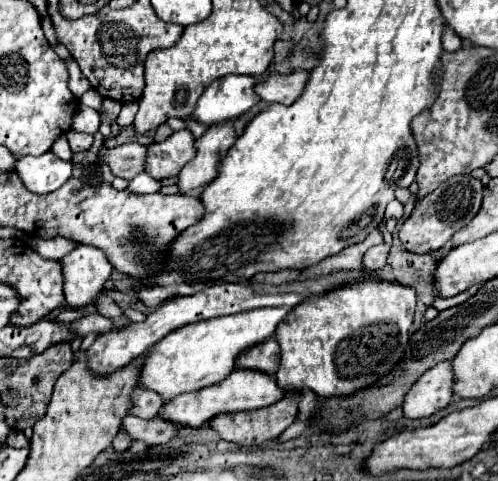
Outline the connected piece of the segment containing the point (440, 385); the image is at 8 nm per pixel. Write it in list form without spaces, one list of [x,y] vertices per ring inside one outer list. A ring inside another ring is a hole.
[[[450,361],[428,369],[428,373],[424,373],[424,377],[420,377],[420,381],[416,381],[416,385],[406,393],[402,405],[404,417],[422,419],[444,409],[452,399],[452,385]]]

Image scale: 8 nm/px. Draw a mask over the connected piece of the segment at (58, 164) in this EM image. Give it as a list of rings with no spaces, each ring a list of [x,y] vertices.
[[[50,151],[40,157],[16,159],[14,171],[20,175],[26,189],[32,193],[38,193],[38,195],[56,191],[72,177],[72,165],[58,159]]]

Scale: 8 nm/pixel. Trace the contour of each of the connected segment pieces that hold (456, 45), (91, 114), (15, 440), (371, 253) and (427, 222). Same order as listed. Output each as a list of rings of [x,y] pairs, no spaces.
[[[446,25],[444,27],[444,37],[442,37],[442,45],[444,45],[444,49],[446,51],[456,51],[456,49],[460,49],[462,47],[462,39]]]
[[[78,105],[74,117],[72,117],[72,131],[78,133],[96,133],[100,127],[100,115],[98,111],[86,107],[86,105]]]
[[[12,431],[6,439],[6,445],[8,447],[16,447],[16,449],[22,449],[22,447],[28,447],[28,439],[24,437],[22,431]]]
[[[380,243],[376,247],[370,247],[364,255],[364,267],[370,271],[378,271],[386,265],[386,257],[388,257],[390,247],[386,243]]]
[[[456,175],[434,189],[424,201],[416,201],[412,215],[400,227],[400,241],[410,253],[432,253],[442,249],[456,231],[470,223],[482,203],[482,183],[472,175]]]

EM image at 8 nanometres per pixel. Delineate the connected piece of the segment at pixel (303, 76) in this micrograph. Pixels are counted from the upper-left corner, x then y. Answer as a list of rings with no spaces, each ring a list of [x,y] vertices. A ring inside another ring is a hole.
[[[302,69],[288,75],[272,73],[270,77],[266,77],[256,85],[256,93],[266,103],[292,105],[304,91],[306,81],[308,81],[308,71],[302,71]]]

